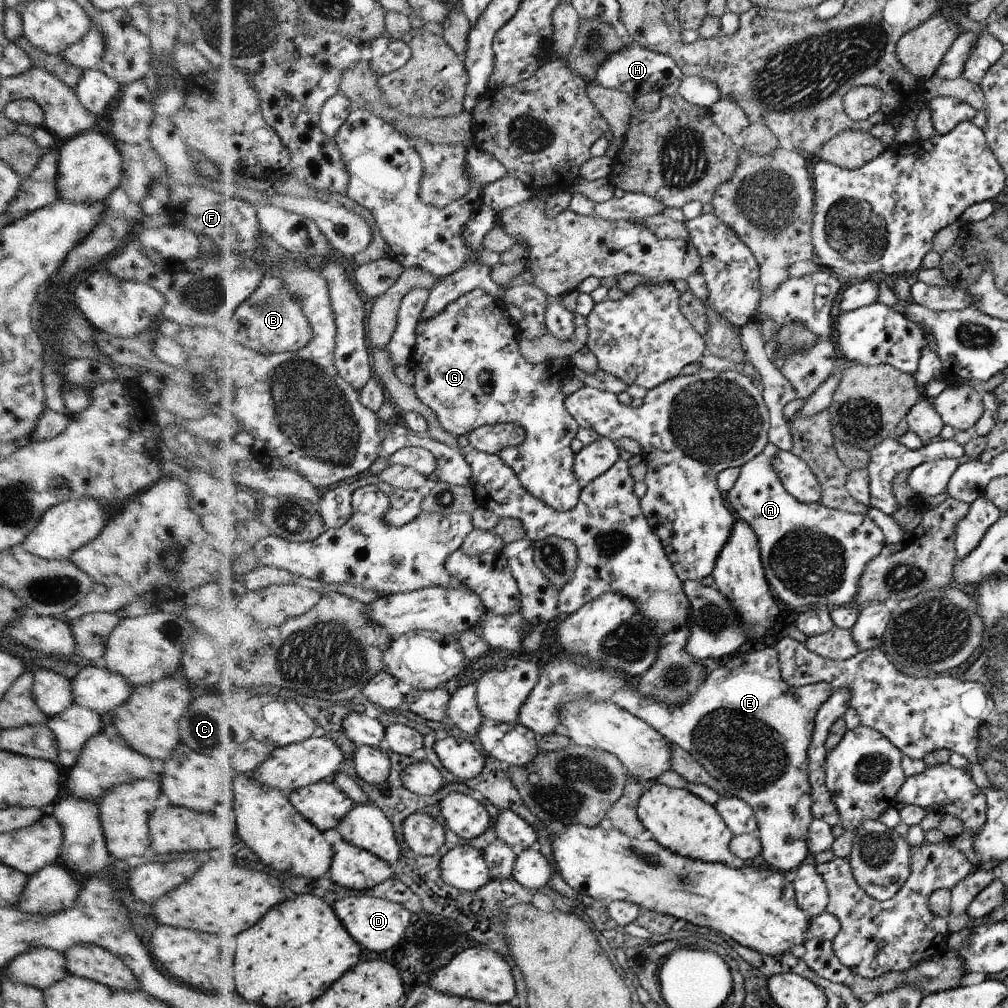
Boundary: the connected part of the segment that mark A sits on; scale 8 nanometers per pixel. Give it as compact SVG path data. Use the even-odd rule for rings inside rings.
M770 443L760 456L740 467L740 474L734 486L727 492L726 498L738 518L746 521L757 533L758 546L761 548L762 564L765 564L766 576L774 586L774 594L792 608L828 606L842 607L855 605L858 584L861 584L862 572L866 564L876 559L885 548L885 533L868 514L849 513L822 506L820 503L803 503L796 500L785 488L778 474L772 468L772 458L778 448Z

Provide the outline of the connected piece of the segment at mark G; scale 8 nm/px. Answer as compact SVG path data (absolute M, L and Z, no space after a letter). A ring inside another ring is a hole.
M478 288L471 290L470 294L462 296L460 300L452 302L442 314L430 318L428 322L426 322L426 320L420 320L417 333L417 347L410 364L410 367L415 371L416 392L422 399L422 402L428 404L428 406L430 406L430 408L438 415L443 428L454 436L469 437L470 432L484 425L504 423L519 424L526 431L524 442L517 447L504 448L504 450L498 452L498 456L501 457L510 468L513 468L514 472L517 472L518 480L521 480L522 486L524 486L528 492L533 493L535 497L538 497L538 500L542 500L544 504L550 505L550 508L559 511L569 511L576 507L580 499L582 488L581 484L578 484L576 474L574 474L574 452L570 450L570 444L572 444L572 440L574 440L574 436L576 436L578 421L574 420L573 416L570 416L569 409L564 406L564 398L566 398L566 396L564 396L564 392L562 392L562 384L560 384L560 380L566 380L566 378L572 374L572 364L570 364L571 357L553 358L547 360L545 363L537 365L526 362L526 360L522 358L520 352L518 352L520 334L513 319L506 313L506 309L503 307L501 301L496 300L493 296L486 294L484 290Z

